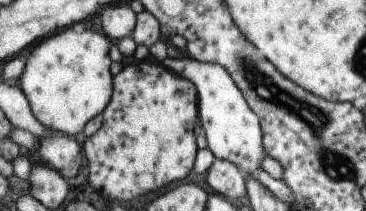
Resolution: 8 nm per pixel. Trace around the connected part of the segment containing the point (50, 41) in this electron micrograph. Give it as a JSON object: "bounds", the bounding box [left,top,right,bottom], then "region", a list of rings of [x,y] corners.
{"bounds":[21,26,115,135],"region":[[[88,26],[82,31],[65,29],[64,33],[44,39],[36,49],[32,50],[26,67],[21,74],[21,89],[29,97],[29,102],[34,115],[45,125],[46,129],[68,135],[82,133],[87,123],[103,113],[111,103],[114,96],[115,77],[112,76],[111,67],[113,59],[110,59],[110,47],[114,41],[110,41],[106,35],[92,31]]]}

